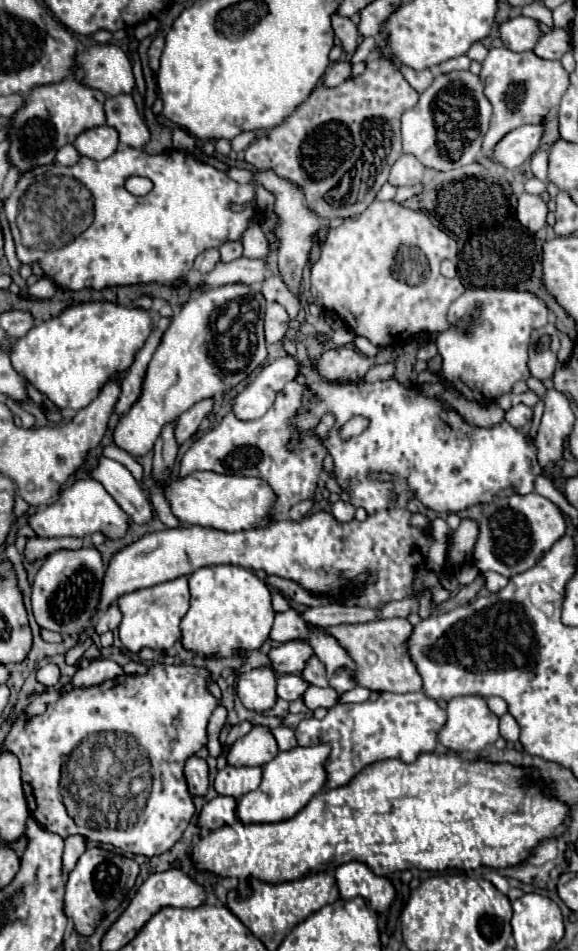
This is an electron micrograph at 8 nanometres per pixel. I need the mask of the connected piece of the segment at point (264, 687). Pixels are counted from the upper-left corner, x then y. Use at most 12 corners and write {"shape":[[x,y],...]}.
{"shape":[[268,666],[238,678],[248,710],[270,710],[278,700],[276,672]]}

